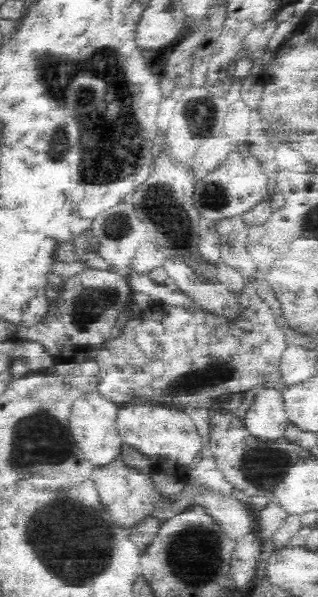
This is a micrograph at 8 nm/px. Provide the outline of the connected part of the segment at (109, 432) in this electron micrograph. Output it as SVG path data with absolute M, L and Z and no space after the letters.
M83 392L72 404L73 414L69 418L71 435L79 451L94 467L105 466L118 458L123 451L119 425L117 425L118 406L108 398L103 398L98 392Z

